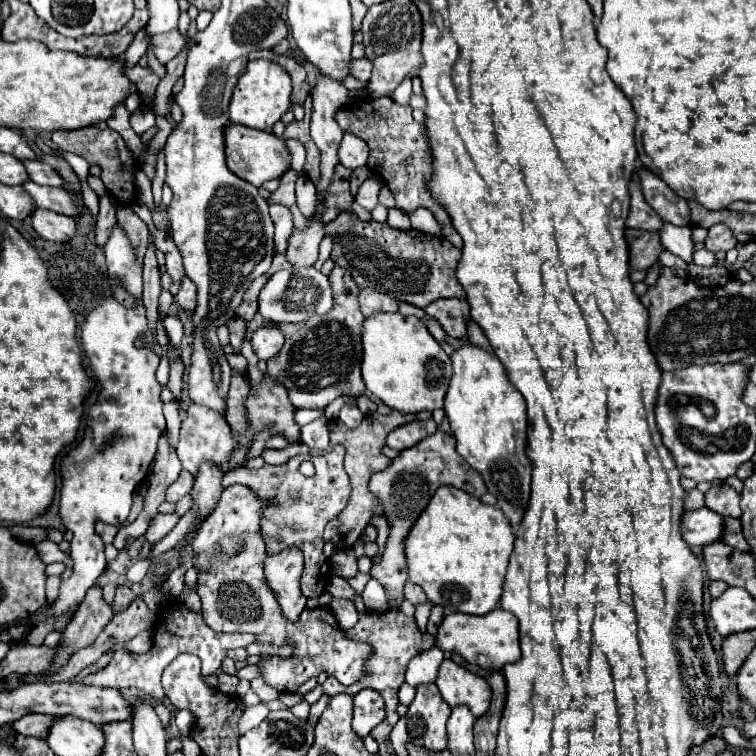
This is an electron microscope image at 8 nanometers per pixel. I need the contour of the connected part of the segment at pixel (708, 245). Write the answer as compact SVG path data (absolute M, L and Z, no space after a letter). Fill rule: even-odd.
M713 225L707 233L707 239L705 239L705 249L711 253L729 251L735 245L737 245L737 239L733 237L729 227L725 227L725 225Z

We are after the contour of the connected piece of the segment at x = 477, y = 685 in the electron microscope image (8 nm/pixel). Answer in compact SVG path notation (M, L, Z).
M443 659L435 685L439 687L443 699L455 705L467 705L475 717L481 717L491 701L491 687L489 683L467 671L465 667L453 663L451 659Z

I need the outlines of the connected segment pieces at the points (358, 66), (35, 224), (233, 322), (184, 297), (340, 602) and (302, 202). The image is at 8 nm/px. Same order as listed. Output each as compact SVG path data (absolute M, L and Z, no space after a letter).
M363 57L363 59L357 59L357 61L351 61L351 65L349 65L349 71L351 71L351 75L353 77L357 77L359 81L367 81L369 77L371 77L371 61L367 59L367 57Z
M35 209L31 213L31 227L49 241L67 241L75 233L75 219L67 215L57 215L55 211Z
M233 317L233 319L229 319L229 321L227 321L227 329L229 329L231 345L235 347L235 351L239 351L239 349L241 349L243 335L245 335L245 329L247 329L245 319L241 319L241 317Z
M183 277L183 279L181 279L181 285L179 285L179 291L177 291L177 295L175 295L175 301L177 301L185 311L193 311L193 307L195 307L195 295L197 295L195 283L193 283L189 277Z
M331 597L331 605L329 605L329 607L331 607L331 611L335 613L337 623L339 623L339 627L341 627L343 631L347 631L347 629L351 629L351 627L357 625L359 613L357 613L353 601L349 601L349 599L339 599L339 597Z
M307 177L297 179L297 207L299 211L307 217L313 219L311 215L317 215L317 191L315 185Z

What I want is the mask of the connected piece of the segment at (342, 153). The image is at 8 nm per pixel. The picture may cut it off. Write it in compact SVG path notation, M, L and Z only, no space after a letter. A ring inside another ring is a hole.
M345 133L343 141L341 141L341 147L339 147L339 163L343 167L357 169L357 167L367 165L367 157L369 157L367 143L353 133Z

